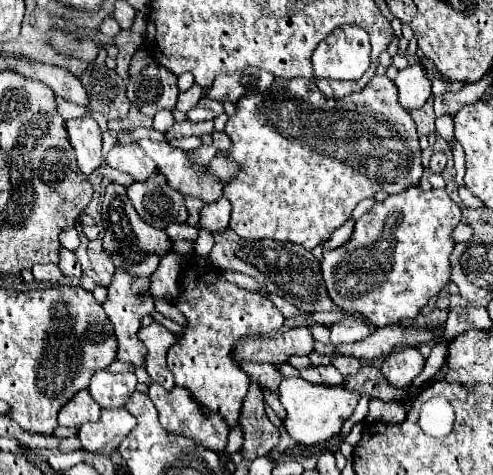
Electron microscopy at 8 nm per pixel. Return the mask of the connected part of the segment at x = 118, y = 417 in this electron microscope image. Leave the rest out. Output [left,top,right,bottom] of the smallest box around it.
[78,407,136,455]

